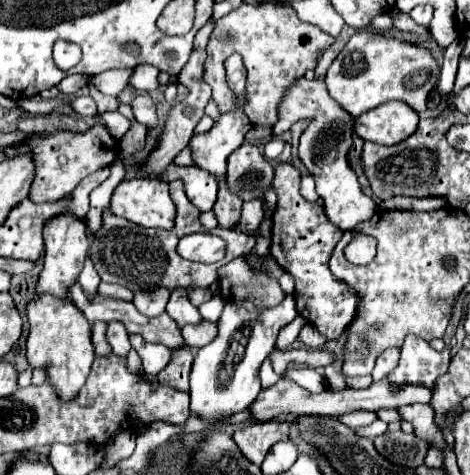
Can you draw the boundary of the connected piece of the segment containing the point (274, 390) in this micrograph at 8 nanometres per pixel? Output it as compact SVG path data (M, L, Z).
M282 377L276 385L260 391L258 399L252 403L252 417L258 421L270 421L278 415L330 415L330 417L340 417L344 413L352 413L352 411L378 411L378 409L398 409L402 405L410 405L410 403L430 403L432 393L428 393L426 389L404 389L404 393L396 393L396 397L392 397L392 393L388 393L388 381L378 381L372 383L368 389L326 389L318 395L308 393L306 389L302 389L300 385L296 385L294 381Z

